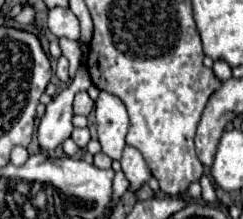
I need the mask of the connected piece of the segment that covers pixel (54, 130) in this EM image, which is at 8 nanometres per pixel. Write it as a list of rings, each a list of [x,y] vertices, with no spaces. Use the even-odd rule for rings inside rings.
[[[81,65],[77,69],[75,79],[47,105],[45,115],[41,117],[41,123],[37,127],[37,139],[43,151],[57,149],[73,131],[73,95],[77,91],[87,91],[91,85],[91,79],[87,75],[87,69]]]

